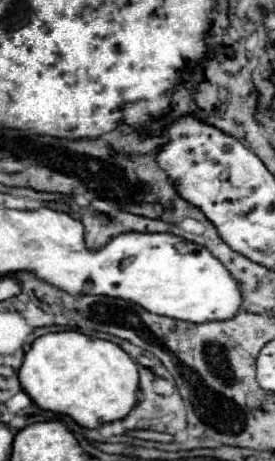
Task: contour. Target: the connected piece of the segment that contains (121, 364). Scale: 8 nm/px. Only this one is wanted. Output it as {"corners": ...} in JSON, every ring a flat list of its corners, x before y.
{"corners":[[76,330,52,332,34,340,20,368,24,392,42,410,68,414,84,428,124,420,138,404,138,364,114,342,90,338]]}

